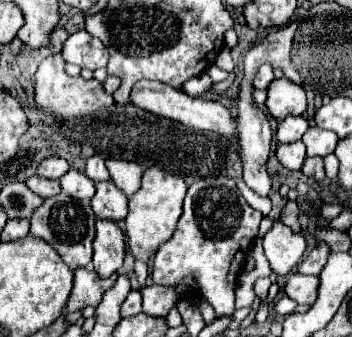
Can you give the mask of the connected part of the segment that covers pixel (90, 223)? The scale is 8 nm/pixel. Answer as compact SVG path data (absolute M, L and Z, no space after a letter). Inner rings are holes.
M62 191L60 195L44 199L44 203L36 209L34 217L30 219L30 223L32 223L30 233L34 237L48 241L62 255L64 263L70 269L86 267L92 261L92 239L96 233L96 229L94 229L96 217L94 217L94 211L88 201L78 201Z

